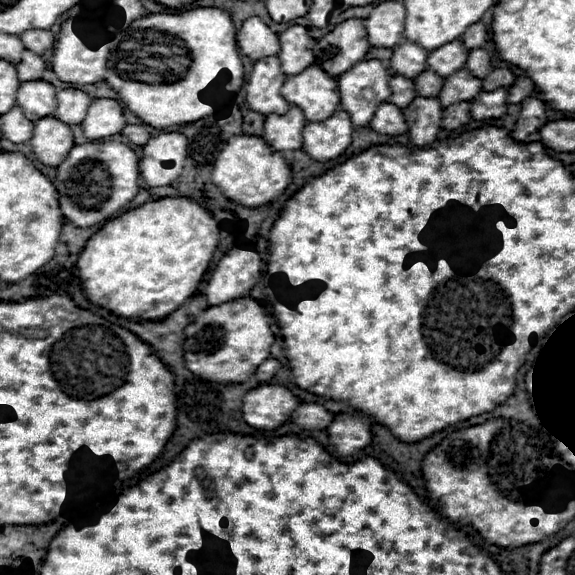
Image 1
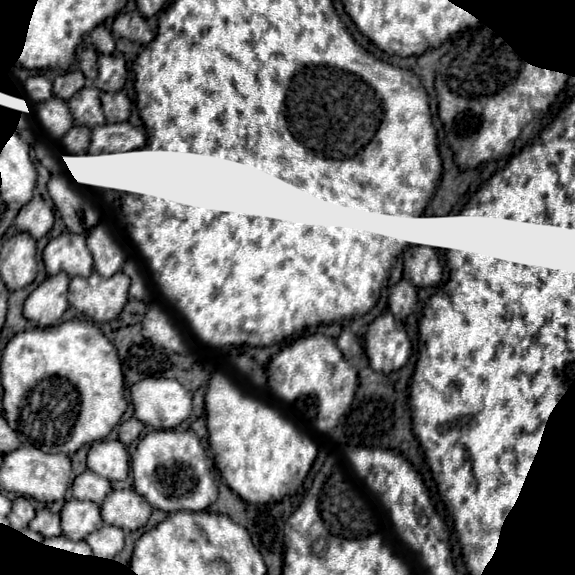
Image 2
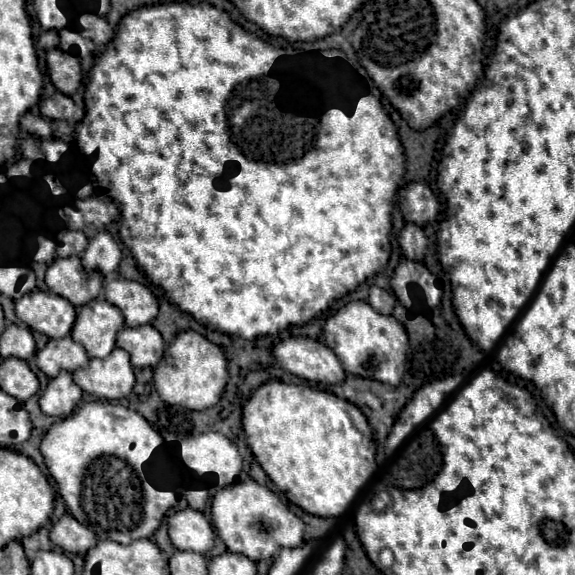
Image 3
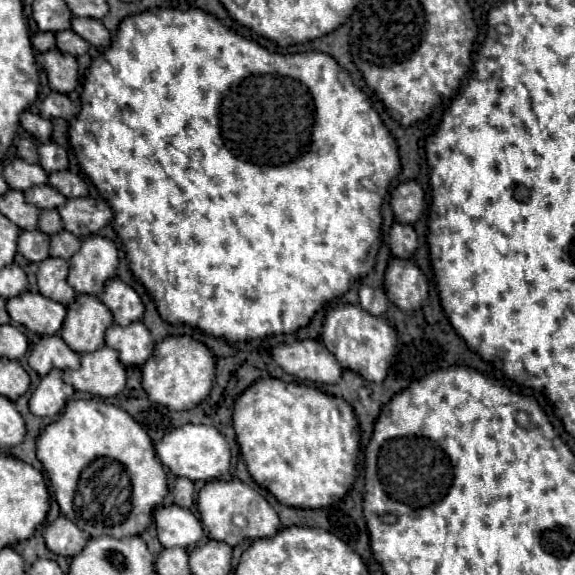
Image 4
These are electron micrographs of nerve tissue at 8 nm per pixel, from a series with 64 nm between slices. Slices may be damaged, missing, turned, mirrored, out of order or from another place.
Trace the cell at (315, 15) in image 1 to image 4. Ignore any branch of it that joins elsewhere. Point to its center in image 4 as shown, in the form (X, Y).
(9, 343)

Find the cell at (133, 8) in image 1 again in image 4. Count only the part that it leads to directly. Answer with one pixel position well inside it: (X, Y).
(62, 538)

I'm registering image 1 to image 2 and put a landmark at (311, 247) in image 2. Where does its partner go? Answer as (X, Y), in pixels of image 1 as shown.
(352, 319)

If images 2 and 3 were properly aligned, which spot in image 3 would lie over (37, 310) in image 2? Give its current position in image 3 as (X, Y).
(57, 403)

